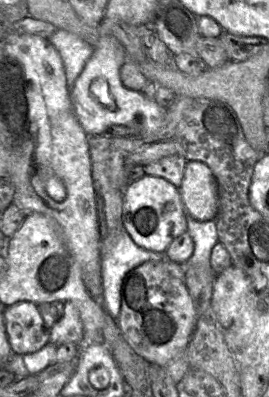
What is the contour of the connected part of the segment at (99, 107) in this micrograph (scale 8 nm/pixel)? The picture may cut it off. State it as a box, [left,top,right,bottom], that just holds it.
[70,33,167,144]

